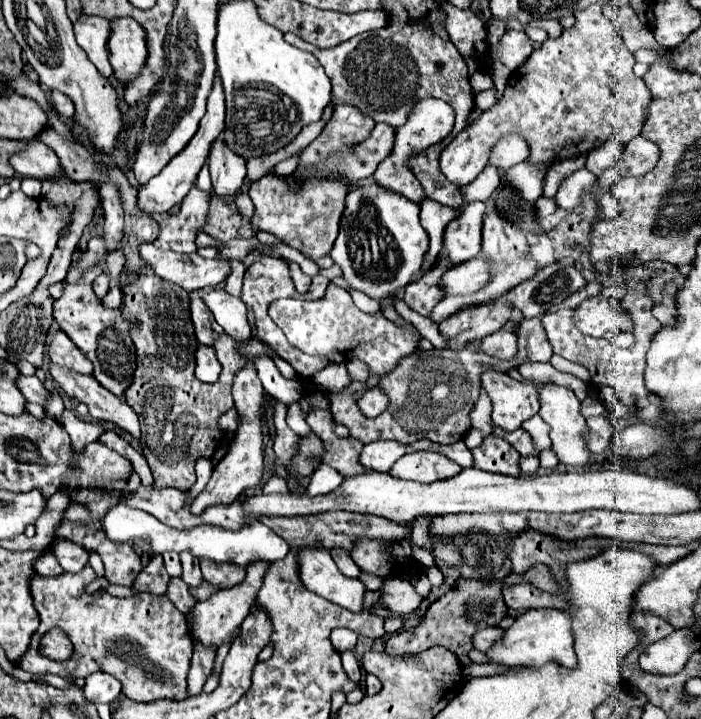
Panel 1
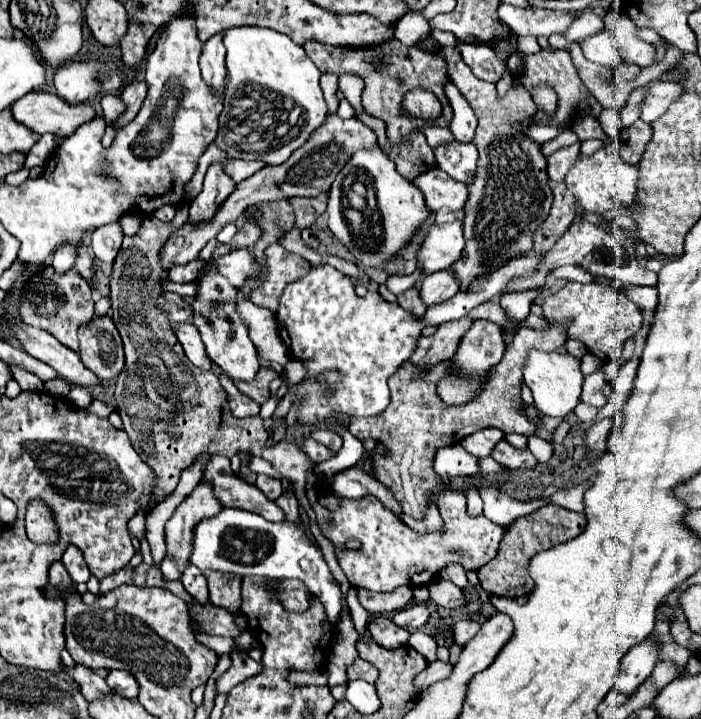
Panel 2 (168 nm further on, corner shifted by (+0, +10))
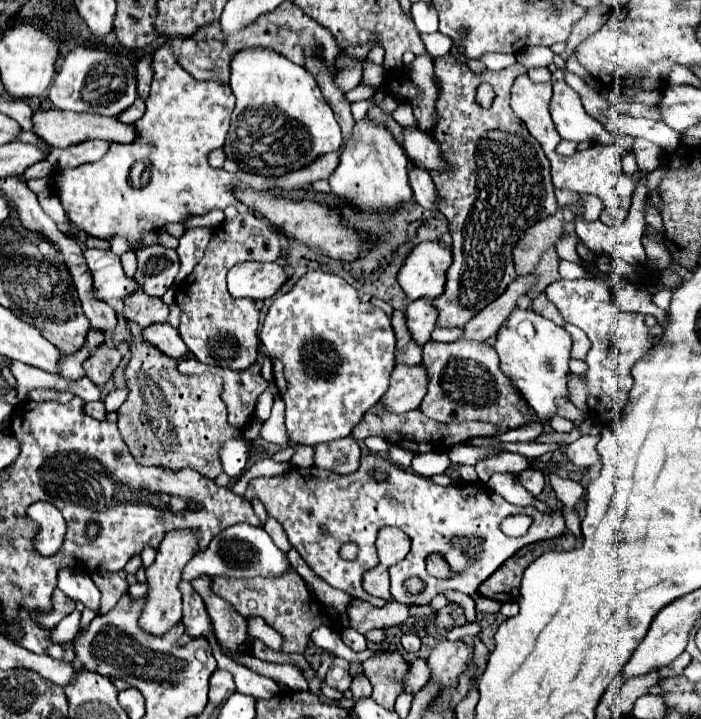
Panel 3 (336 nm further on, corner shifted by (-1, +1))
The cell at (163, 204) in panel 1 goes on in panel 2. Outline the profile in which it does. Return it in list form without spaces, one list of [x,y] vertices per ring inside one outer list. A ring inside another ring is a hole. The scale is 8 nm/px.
[[[214,33],[204,45],[200,53],[200,71],[208,85],[222,91],[226,83],[226,65],[224,65],[224,45],[222,45],[222,33]]]

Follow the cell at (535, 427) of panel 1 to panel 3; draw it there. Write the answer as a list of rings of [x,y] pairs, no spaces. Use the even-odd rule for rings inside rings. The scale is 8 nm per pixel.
[[[524,470],[518,475],[518,478],[521,484],[534,496],[538,496],[545,486],[545,478],[542,471]]]

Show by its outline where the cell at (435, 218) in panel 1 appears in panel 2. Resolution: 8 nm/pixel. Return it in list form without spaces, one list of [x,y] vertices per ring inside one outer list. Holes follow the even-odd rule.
[[[430,169],[426,173],[420,173],[414,179],[414,185],[424,193],[426,205],[432,211],[438,211],[442,207],[460,211],[464,209],[464,203],[468,199],[468,189],[464,183],[458,183],[448,173],[440,169]]]

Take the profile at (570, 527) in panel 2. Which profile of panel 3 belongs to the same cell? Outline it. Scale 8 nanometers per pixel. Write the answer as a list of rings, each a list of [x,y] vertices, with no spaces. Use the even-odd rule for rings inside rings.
[[[571,532],[561,534],[559,538],[551,538],[551,540],[541,540],[535,544],[529,544],[525,548],[521,548],[519,552],[515,552],[509,560],[505,560],[481,586],[479,586],[479,594],[497,602],[515,602],[519,598],[519,588],[521,588],[521,576],[525,572],[525,568],[537,560],[541,554],[549,552],[549,550],[557,550],[561,544],[561,550],[571,550],[575,546],[577,538]]]

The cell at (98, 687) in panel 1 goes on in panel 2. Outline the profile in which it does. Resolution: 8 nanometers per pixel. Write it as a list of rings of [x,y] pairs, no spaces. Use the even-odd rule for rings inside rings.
[[[110,671],[110,675],[106,677],[106,683],[110,689],[118,691],[124,697],[130,697],[130,699],[138,697],[138,683],[126,671]]]

